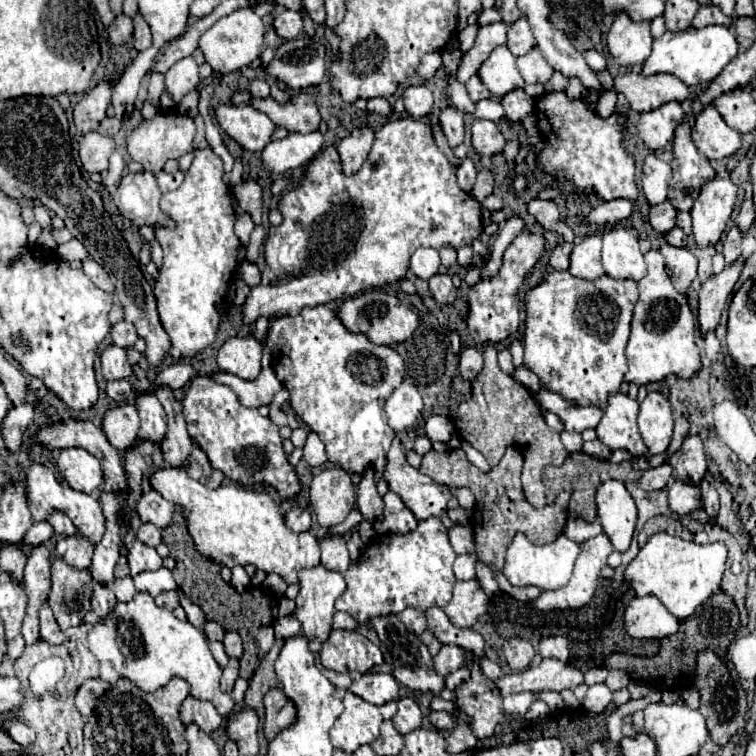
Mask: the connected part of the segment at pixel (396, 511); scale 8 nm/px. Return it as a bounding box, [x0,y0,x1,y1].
[373,492,417,534]

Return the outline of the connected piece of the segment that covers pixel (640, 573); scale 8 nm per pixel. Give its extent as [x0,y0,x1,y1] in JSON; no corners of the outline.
[625,532,727,620]

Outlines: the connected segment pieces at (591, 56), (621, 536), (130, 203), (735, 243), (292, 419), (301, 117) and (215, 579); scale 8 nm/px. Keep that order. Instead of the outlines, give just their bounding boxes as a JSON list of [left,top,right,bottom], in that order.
[[583,50,607,71],[596,480,637,552],[115,172,175,226],[723,226,741,264],[269,388,311,432],[251,92,321,132],[161,510,273,680]]

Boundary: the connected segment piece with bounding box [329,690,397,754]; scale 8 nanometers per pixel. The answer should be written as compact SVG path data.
M353 692L343 696L343 714L337 718L335 726L329 732L331 744L353 754L359 746L371 744L379 738L379 726L383 720L391 718L397 710L397 702L387 702L383 706L369 704Z

